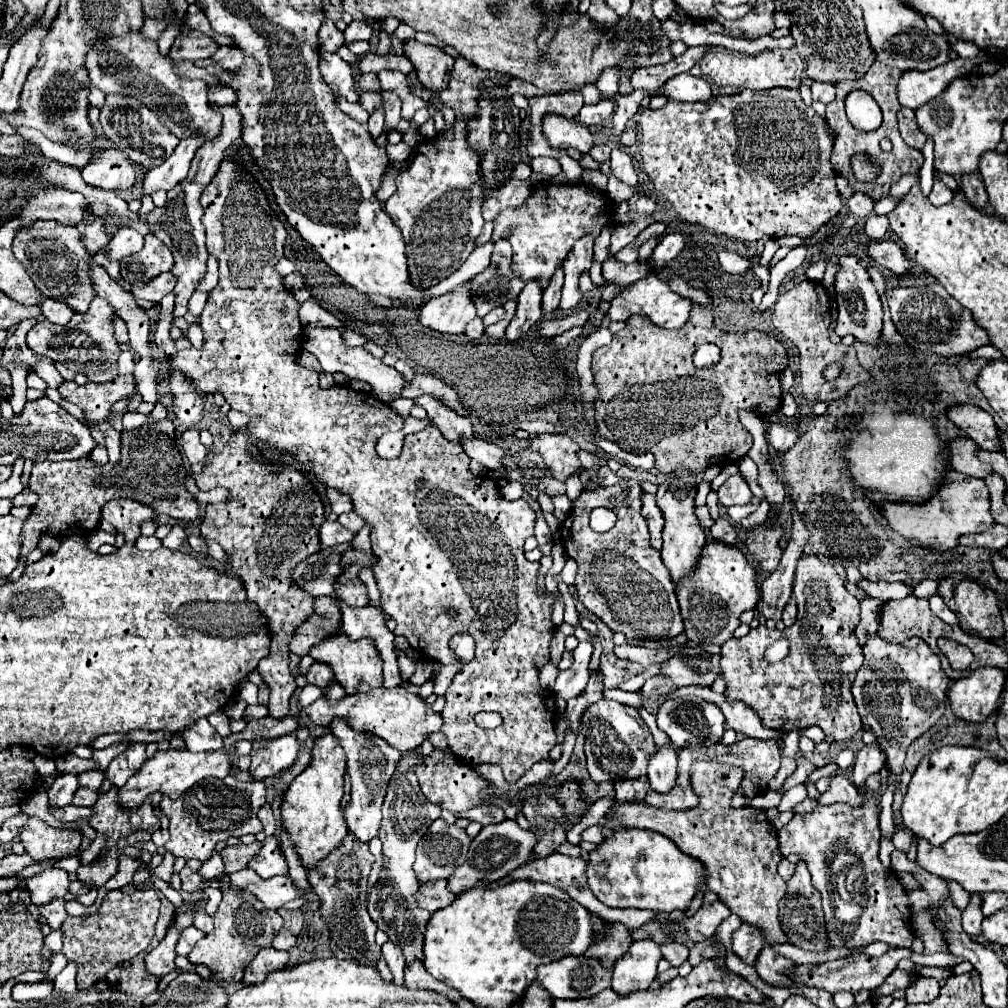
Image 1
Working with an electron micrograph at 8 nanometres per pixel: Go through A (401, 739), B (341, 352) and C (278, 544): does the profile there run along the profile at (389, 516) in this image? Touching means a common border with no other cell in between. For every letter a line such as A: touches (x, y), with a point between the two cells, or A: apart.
A: touches (443, 720)
B: touches (379, 399)
C: touches (251, 438)

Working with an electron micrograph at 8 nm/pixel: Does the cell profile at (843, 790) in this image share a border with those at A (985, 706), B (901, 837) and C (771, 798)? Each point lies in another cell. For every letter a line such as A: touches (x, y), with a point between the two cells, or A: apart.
A: apart
B: apart
C: apart

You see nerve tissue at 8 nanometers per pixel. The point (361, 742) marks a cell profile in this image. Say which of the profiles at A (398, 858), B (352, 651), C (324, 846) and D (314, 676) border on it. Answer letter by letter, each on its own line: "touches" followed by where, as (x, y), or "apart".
A: touches (385, 793)
B: apart
C: touches (341, 748)
D: apart

